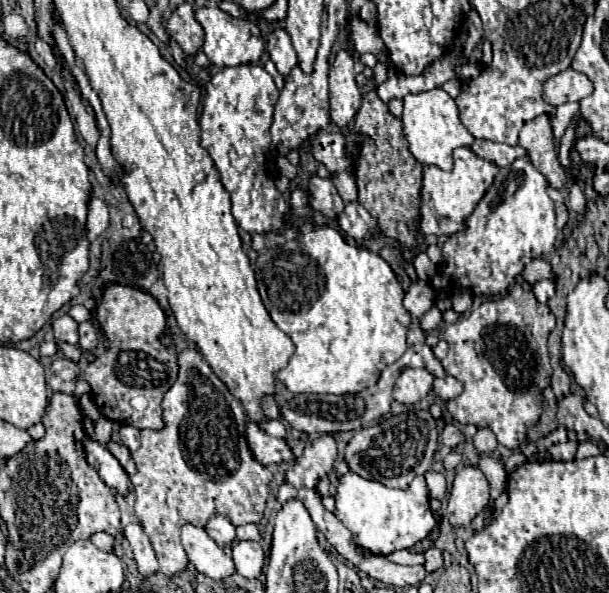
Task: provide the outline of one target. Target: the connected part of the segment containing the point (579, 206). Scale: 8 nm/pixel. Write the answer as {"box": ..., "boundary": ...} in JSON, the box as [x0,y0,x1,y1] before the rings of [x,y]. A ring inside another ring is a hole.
{"box":[568,182,587,214],"boundary":[[[576,182],[570,187],[568,197],[568,208],[579,214],[584,214],[586,211],[587,200],[582,189]]]}

